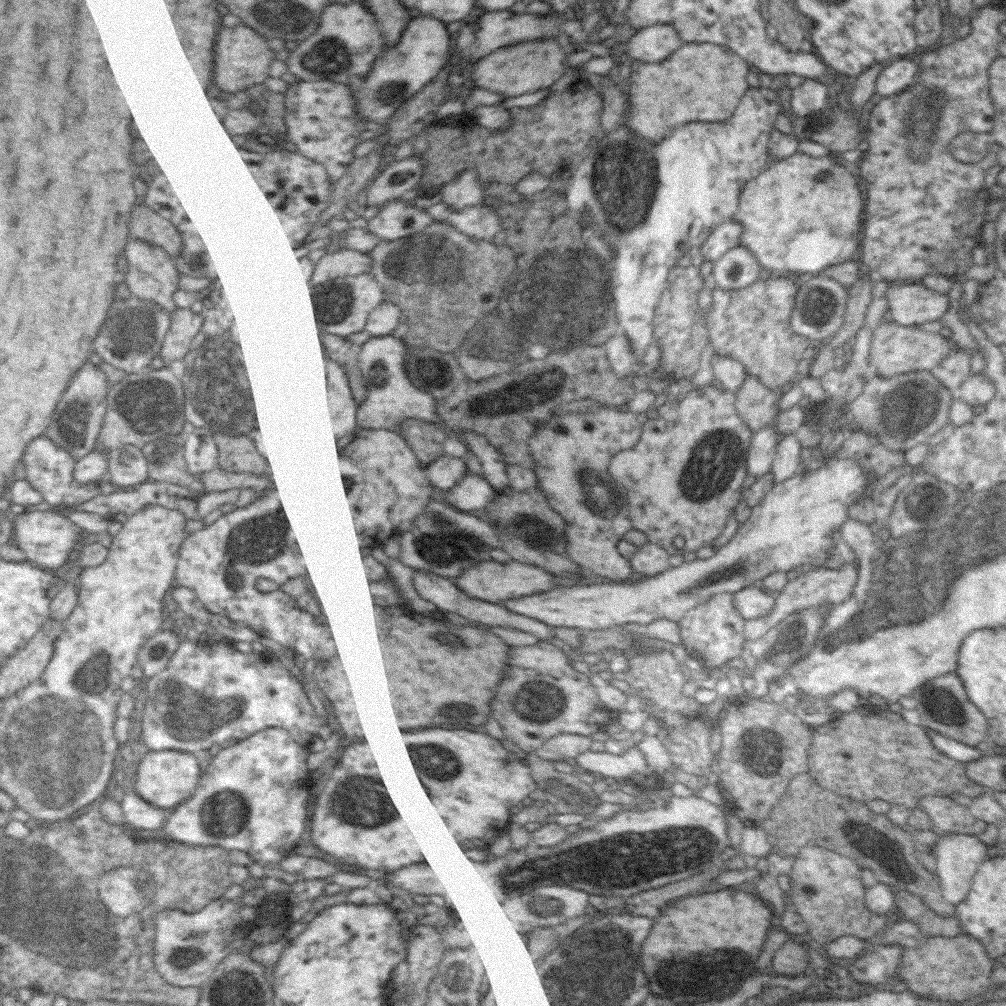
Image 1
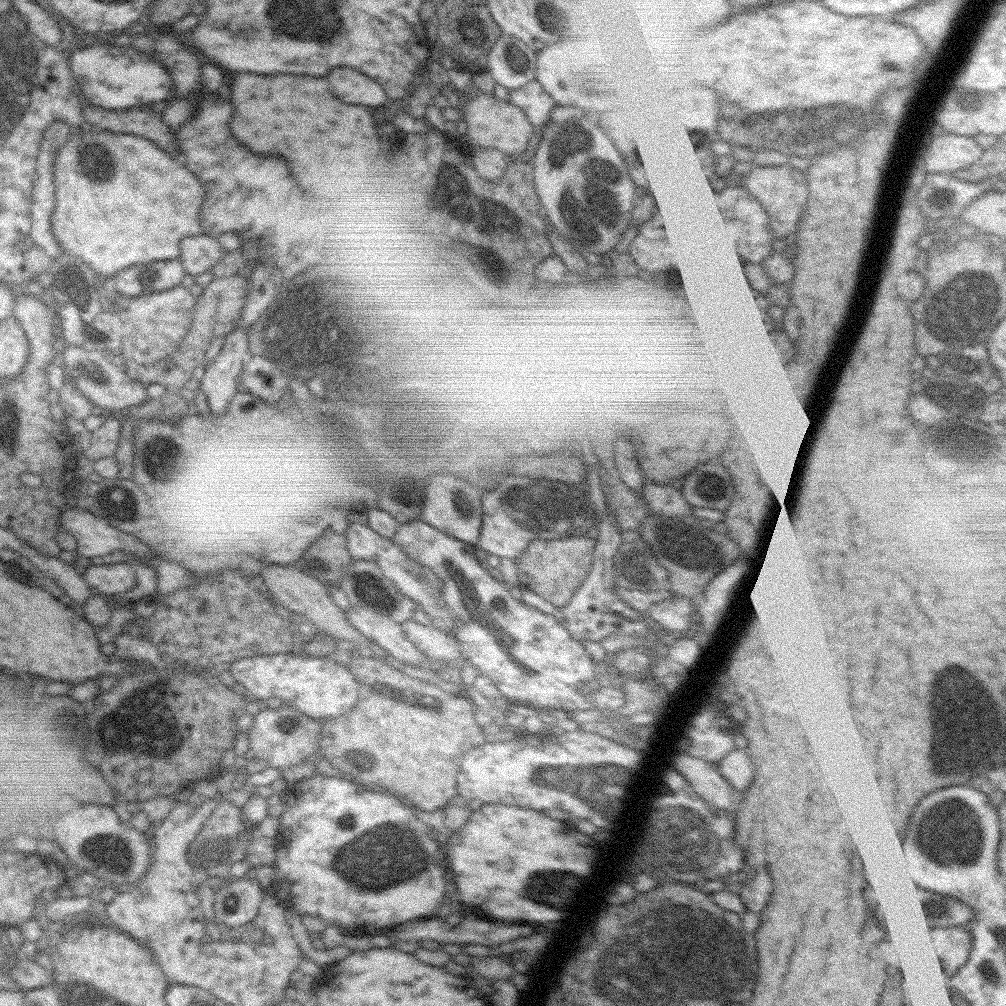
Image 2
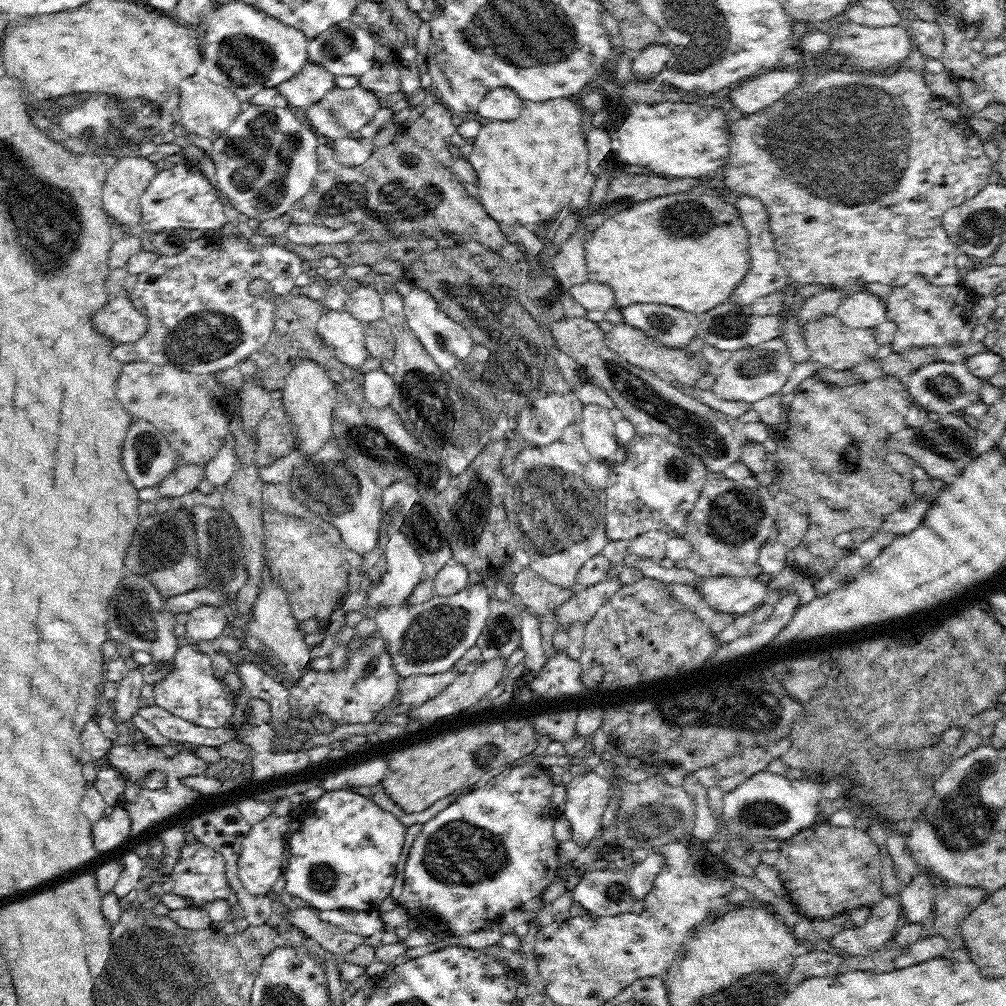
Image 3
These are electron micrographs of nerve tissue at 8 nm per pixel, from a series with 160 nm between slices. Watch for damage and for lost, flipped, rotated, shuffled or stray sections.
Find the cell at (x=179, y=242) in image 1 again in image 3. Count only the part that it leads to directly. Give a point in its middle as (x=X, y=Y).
(x=117, y=321)

